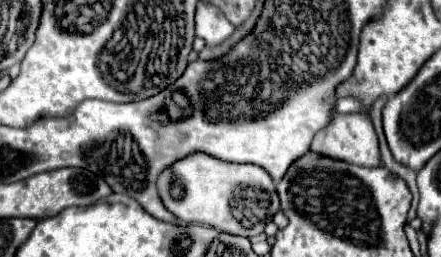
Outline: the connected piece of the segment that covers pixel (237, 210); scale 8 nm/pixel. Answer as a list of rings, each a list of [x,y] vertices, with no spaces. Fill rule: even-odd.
[[[192,152],[190,156],[184,156],[182,160],[174,162],[170,168],[166,168],[166,172],[158,176],[156,186],[162,204],[180,222],[206,224],[234,236],[252,238],[262,234],[264,226],[280,208],[274,180],[260,166],[222,162],[214,156],[206,156],[204,152]],[[174,178],[182,182],[184,190],[178,200],[172,198]]]

